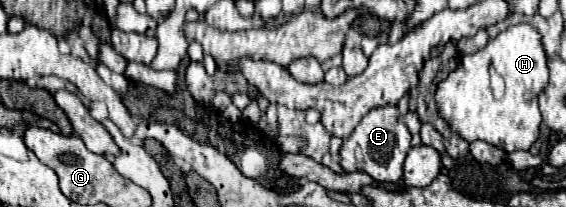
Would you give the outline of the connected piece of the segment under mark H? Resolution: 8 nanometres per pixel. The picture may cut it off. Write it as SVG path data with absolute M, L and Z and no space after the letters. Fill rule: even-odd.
M515 24L489 40L479 52L463 56L457 70L439 82L435 98L441 116L467 142L485 140L505 152L529 150L539 138L541 112L537 94L547 86L547 80L549 70L541 36L529 24ZM491 72L497 72L505 80L505 94L499 100L495 100L489 86Z

